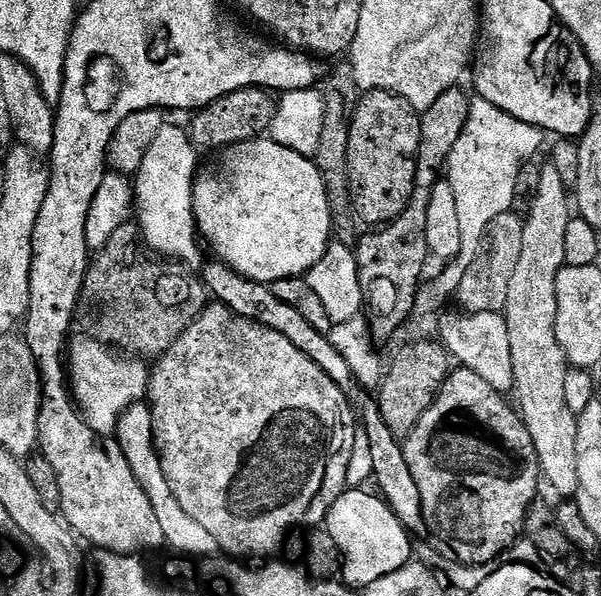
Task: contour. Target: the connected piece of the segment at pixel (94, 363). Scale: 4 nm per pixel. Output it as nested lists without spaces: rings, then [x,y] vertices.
[[[78,332],[70,336],[67,368],[77,412],[100,437],[112,438],[123,411],[137,401],[145,401],[149,392],[151,369],[144,360],[130,359],[110,346],[99,343],[94,337],[88,337],[86,333]]]

